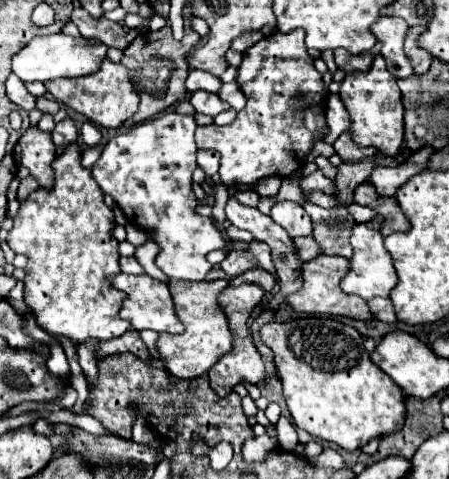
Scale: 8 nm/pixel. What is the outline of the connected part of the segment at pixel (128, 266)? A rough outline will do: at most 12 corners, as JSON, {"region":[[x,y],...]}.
{"region":[[121,257],[121,271],[141,275],[143,267],[135,257]]}

